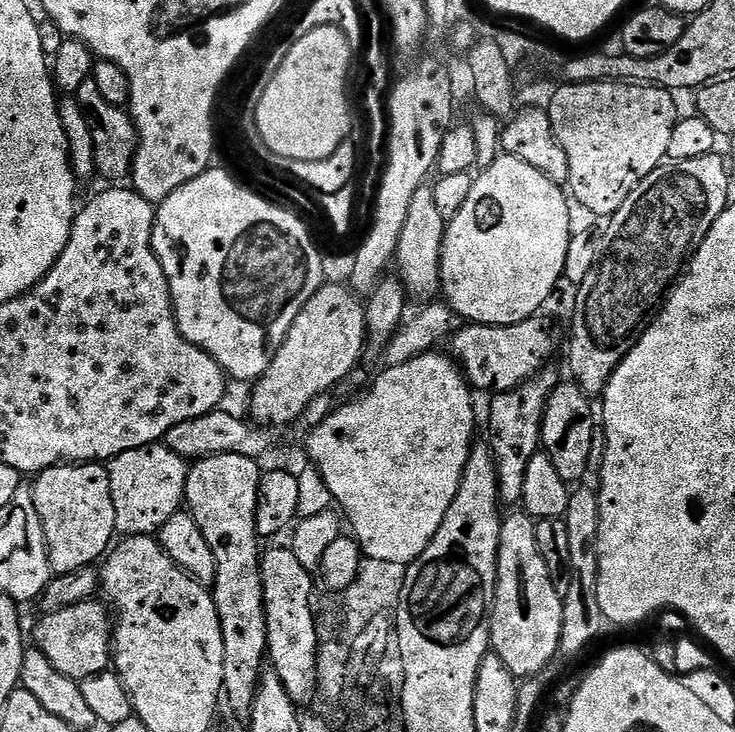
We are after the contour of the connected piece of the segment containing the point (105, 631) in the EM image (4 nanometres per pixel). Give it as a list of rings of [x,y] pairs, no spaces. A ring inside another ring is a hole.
[[[93,598],[78,602],[78,606],[45,612],[36,624],[35,647],[50,658],[50,666],[54,666],[58,674],[66,674],[77,682],[109,671],[114,660],[114,620],[109,609],[98,601]]]

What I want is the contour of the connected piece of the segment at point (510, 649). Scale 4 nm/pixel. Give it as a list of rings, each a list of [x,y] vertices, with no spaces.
[[[523,510],[509,512],[500,525],[490,648],[516,677],[524,678],[538,675],[552,659],[557,659],[564,601],[550,578],[550,570],[546,570],[542,550],[538,550],[536,521]]]

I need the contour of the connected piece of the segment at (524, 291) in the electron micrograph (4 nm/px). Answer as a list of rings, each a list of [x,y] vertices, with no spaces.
[[[500,154],[488,169],[481,171],[475,177],[474,190],[470,190],[470,198],[466,198],[462,210],[458,210],[458,214],[454,214],[454,218],[447,221],[442,242],[442,258],[440,259],[440,292],[448,307],[455,310],[461,321],[474,324],[517,324],[523,320],[529,320],[530,317],[541,311],[540,307],[551,298],[556,283],[561,283],[564,275],[566,250],[570,246],[570,238],[574,231],[572,212],[568,209],[568,204],[570,205],[570,200],[565,189],[561,185],[550,182],[550,178],[546,178],[546,174],[534,170],[534,166],[522,162],[522,158]]]

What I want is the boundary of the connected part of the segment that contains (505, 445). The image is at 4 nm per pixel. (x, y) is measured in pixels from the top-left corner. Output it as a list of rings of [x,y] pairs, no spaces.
[[[548,366],[537,372],[525,384],[519,384],[517,388],[511,388],[508,392],[496,392],[491,397],[493,400],[488,408],[488,436],[492,439],[490,447],[498,470],[501,505],[520,504],[522,486],[526,483],[526,466],[530,466],[530,458],[534,458],[534,454],[541,451],[540,435],[544,411],[557,383],[555,370]]]

